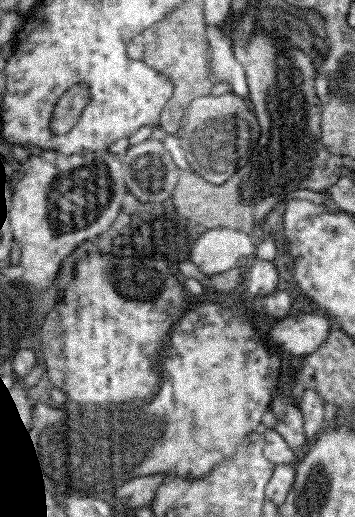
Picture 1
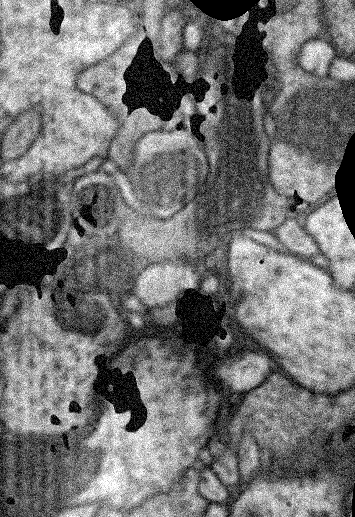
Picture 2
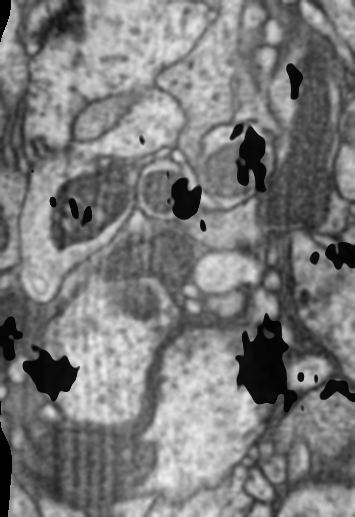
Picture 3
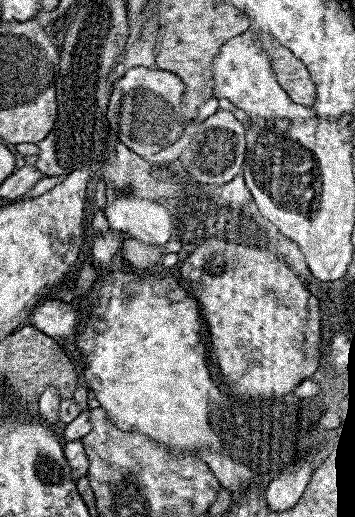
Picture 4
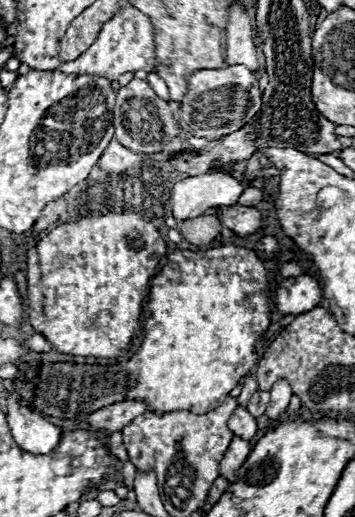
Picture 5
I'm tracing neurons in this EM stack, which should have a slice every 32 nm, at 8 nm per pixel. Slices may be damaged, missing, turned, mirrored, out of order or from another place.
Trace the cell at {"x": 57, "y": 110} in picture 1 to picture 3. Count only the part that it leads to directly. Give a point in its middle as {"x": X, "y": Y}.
{"x": 102, "y": 115}

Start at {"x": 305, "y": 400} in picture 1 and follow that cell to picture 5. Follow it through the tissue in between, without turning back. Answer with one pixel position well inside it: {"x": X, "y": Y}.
{"x": 280, "y": 397}

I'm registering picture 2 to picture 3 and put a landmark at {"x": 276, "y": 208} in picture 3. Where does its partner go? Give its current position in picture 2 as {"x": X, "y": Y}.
{"x": 215, "y": 211}

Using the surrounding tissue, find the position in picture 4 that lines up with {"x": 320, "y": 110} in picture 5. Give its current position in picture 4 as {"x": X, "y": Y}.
{"x": 51, "y": 128}

